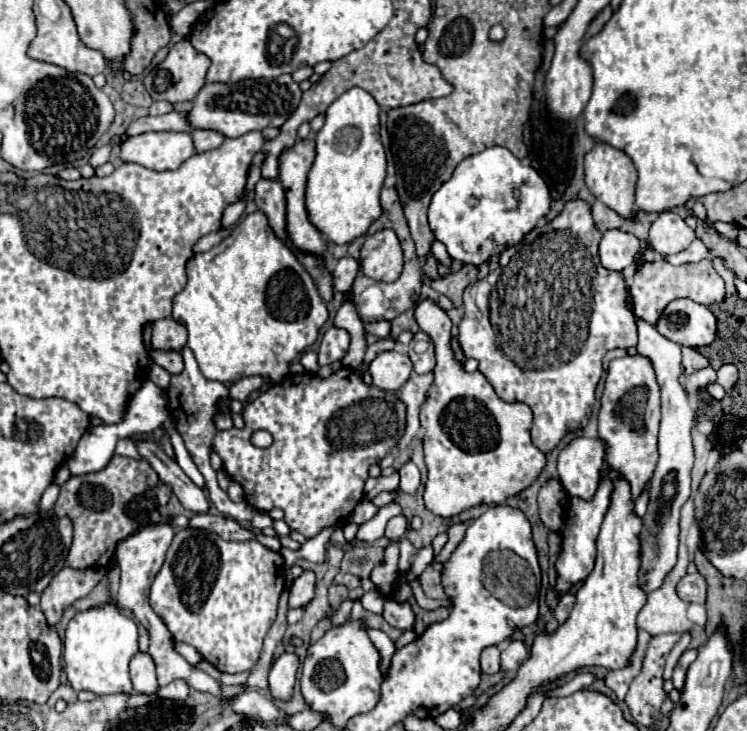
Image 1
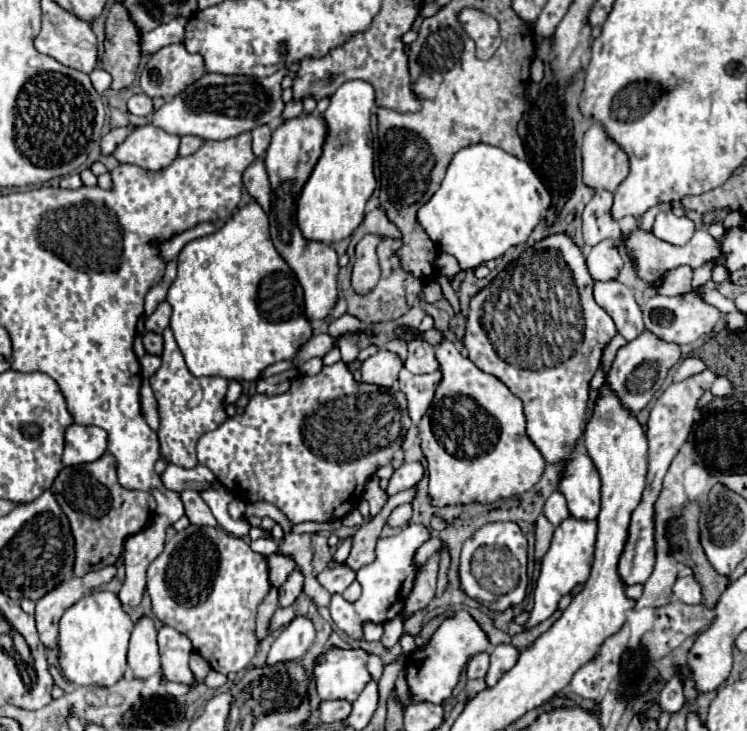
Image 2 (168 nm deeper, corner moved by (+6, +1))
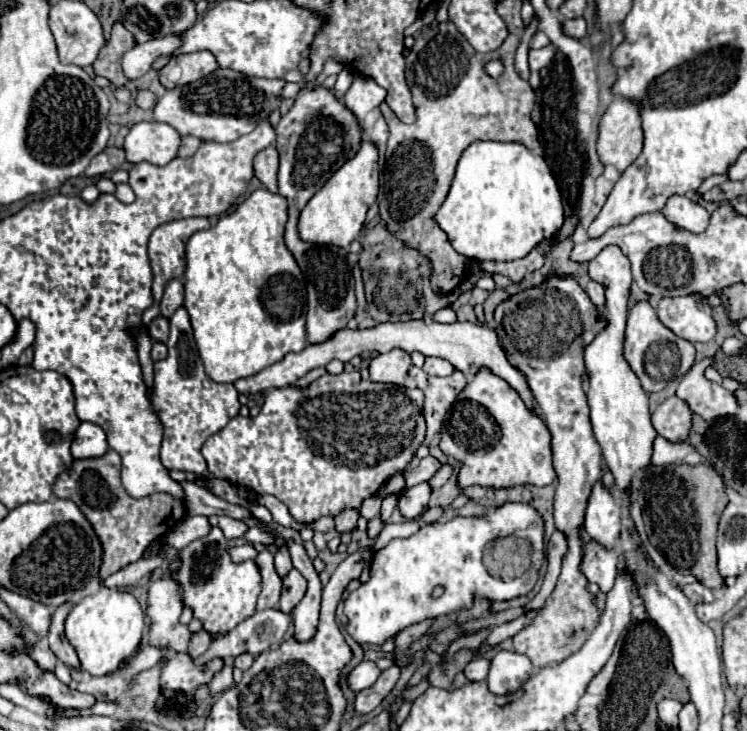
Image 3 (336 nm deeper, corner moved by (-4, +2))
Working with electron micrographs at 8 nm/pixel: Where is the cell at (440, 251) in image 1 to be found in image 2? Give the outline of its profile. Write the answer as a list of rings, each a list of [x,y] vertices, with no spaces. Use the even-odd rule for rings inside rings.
[[[439,253],[439,257],[437,257],[437,269],[439,269],[443,275],[447,275],[447,277],[455,275],[457,271],[461,271],[457,259],[451,257],[451,255],[445,255],[445,253]]]

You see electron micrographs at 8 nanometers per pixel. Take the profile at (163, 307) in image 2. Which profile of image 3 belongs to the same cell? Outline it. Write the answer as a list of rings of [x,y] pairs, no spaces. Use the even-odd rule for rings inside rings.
[[[171,280],[161,300],[161,316],[171,318],[171,314],[175,314],[179,306],[183,306],[183,284],[181,280]]]

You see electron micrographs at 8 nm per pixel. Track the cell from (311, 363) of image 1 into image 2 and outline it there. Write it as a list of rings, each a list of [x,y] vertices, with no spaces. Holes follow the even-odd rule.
[[[313,357],[313,359],[305,361],[305,363],[299,367],[299,373],[301,373],[301,375],[317,375],[321,369],[323,369],[323,361],[321,361],[319,357]]]

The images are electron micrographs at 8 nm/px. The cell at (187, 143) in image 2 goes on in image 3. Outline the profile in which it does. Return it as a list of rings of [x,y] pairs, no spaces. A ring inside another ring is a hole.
[[[183,136],[183,138],[181,138],[179,156],[181,156],[181,158],[187,158],[187,156],[195,154],[195,152],[199,150],[199,146],[201,146],[201,144],[203,144],[203,142],[201,142],[199,138],[195,138],[195,136]]]

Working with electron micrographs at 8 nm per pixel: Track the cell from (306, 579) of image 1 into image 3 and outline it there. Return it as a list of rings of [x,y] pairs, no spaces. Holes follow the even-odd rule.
[[[291,570],[283,578],[283,594],[281,594],[281,610],[291,612],[307,592],[307,580],[299,570]]]

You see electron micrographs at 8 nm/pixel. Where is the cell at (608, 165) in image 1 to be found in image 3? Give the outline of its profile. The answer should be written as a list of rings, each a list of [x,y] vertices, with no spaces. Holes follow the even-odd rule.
[[[615,98],[599,122],[597,156],[603,166],[627,170],[643,148],[639,106],[625,98]]]

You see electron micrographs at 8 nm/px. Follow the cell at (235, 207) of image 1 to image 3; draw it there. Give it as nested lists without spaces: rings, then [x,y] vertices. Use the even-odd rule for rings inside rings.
[[[185,218],[185,220],[175,220],[169,224],[163,224],[151,234],[149,238],[149,260],[155,280],[153,280],[153,304],[143,314],[143,326],[145,328],[159,316],[159,300],[163,296],[167,282],[173,278],[181,278],[185,272],[185,244],[187,244],[187,240],[191,238],[191,234],[195,234],[199,230],[209,230],[209,228],[211,228],[211,224],[207,218]]]

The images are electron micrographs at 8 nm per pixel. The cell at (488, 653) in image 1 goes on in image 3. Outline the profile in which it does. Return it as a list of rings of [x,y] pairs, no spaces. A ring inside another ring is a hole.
[[[477,658],[477,660],[473,660],[473,662],[467,664],[465,676],[467,676],[471,682],[485,680],[487,674],[489,674],[489,666],[491,666],[491,662],[489,662],[487,658]]]

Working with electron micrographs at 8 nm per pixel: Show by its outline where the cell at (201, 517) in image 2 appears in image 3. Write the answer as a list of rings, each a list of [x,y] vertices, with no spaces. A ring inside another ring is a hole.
[[[211,516],[209,522],[211,522],[213,526],[219,526],[219,528],[223,530],[225,538],[229,538],[229,540],[231,540],[231,538],[241,538],[241,536],[245,534],[245,530],[247,530],[247,524],[245,524],[245,522],[233,520],[233,518],[229,518],[229,516]]]

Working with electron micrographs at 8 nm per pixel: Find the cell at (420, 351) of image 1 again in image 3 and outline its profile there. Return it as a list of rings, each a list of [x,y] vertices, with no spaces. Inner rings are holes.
[[[427,356],[425,358],[425,364],[423,364],[423,370],[427,374],[435,374],[435,376],[449,376],[455,368],[451,366],[451,362],[443,360],[443,358],[435,358],[435,356]]]

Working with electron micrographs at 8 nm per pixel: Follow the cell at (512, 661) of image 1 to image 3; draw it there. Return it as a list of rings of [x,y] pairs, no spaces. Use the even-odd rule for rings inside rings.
[[[499,650],[491,660],[487,684],[493,694],[507,696],[519,690],[519,686],[523,686],[523,682],[527,682],[527,678],[531,678],[533,672],[533,664],[527,656],[519,652]]]

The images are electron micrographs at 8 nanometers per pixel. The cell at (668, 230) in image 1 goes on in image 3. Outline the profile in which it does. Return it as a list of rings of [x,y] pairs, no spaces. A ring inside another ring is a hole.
[[[671,196],[661,212],[673,226],[693,234],[699,234],[709,226],[709,212],[687,196]]]

